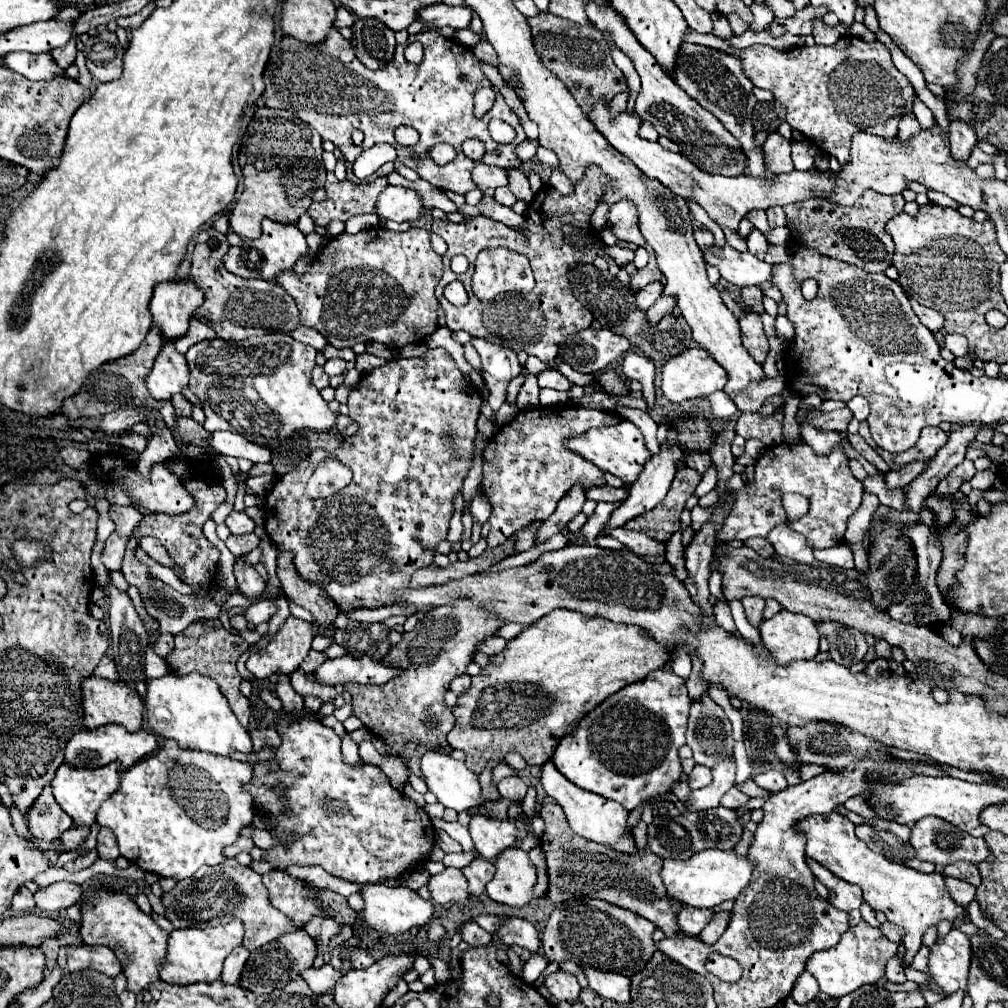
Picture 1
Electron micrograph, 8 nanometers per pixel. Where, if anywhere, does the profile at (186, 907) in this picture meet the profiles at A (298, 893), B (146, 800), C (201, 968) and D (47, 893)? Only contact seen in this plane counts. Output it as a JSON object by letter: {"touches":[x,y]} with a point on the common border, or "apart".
{"A":{"touches":[275,905]},"B":{"touches":[200,868]},"C":{"touches":[219,924]},"D":"apart"}

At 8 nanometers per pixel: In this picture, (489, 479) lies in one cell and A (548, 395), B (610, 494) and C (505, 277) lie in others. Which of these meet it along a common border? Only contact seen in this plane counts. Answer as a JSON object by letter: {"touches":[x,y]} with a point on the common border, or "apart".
{"A":{"touches":[554,404]},"B":{"touches":[595,487]},"C":"apart"}

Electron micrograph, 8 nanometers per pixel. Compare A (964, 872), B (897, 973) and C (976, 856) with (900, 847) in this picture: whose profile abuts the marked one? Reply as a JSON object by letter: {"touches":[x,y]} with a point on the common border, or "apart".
{"A":"apart","B":"apart","C":{"touches":[910,841]}}

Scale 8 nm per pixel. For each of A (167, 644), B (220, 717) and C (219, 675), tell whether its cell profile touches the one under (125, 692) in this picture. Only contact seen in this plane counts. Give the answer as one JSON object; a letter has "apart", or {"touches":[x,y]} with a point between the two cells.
{"A":"apart","B":{"touches":[144,711]},"C":"apart"}

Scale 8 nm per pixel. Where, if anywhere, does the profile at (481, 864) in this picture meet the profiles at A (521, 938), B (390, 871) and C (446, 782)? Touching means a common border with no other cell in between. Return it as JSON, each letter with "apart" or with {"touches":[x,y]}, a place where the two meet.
{"A":"apart","B":"apart","C":"apart"}

